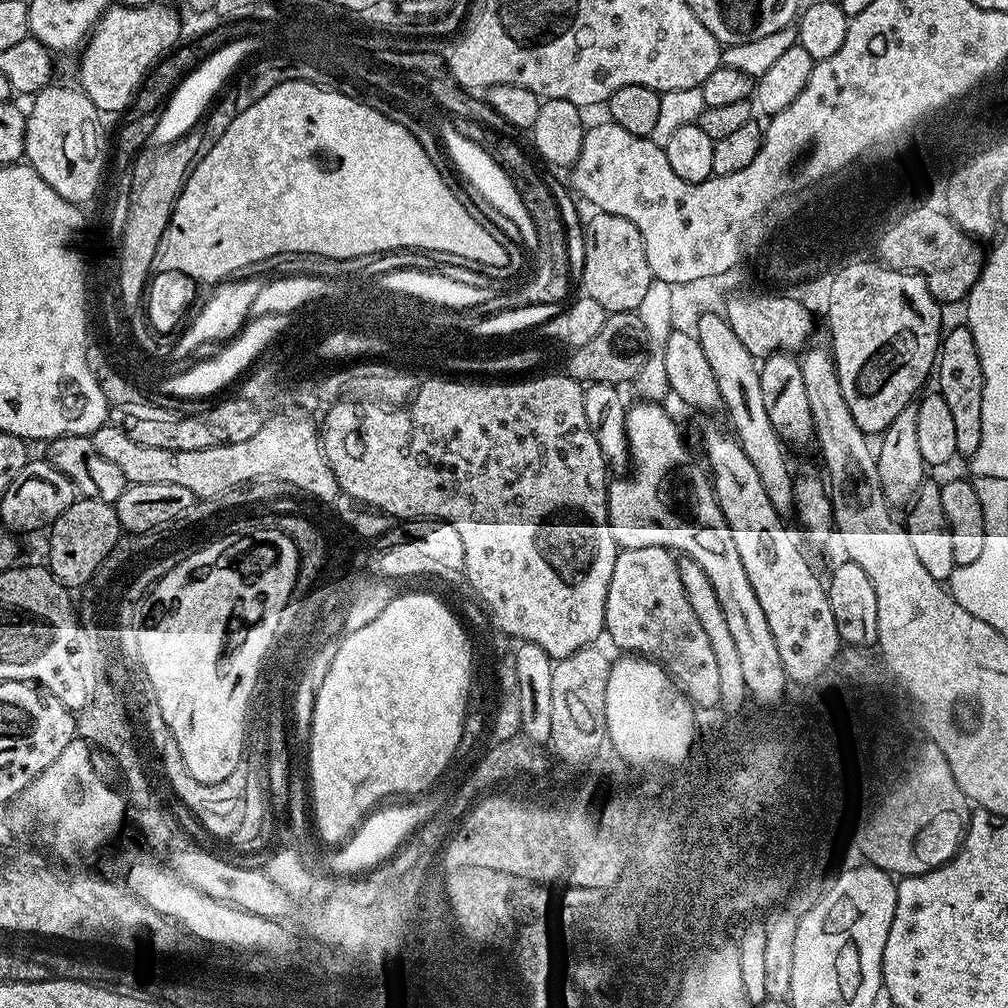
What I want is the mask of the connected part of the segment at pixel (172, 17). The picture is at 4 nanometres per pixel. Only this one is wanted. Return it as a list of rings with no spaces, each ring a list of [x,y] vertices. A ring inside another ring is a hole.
[[[116,2],[104,11],[89,36],[92,37],[86,40],[79,53],[79,87],[101,114],[120,112],[131,105],[140,83],[156,67],[161,57],[177,47],[180,20],[175,10],[164,4],[149,2],[141,8],[131,8],[123,2]]]

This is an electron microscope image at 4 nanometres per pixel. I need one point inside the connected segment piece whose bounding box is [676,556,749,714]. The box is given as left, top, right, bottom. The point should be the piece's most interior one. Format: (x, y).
(731, 682)

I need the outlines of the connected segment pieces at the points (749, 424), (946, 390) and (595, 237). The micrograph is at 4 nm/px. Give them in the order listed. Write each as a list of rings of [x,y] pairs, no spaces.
[[[706,312],[699,318],[696,338],[705,357],[709,361],[714,378],[717,381],[719,396],[723,411],[726,410],[728,416],[727,423],[732,429],[732,433],[747,458],[754,465],[754,470],[762,481],[762,486],[766,489],[766,494],[774,510],[785,518],[793,515],[795,504],[793,502],[793,476],[786,456],[784,454],[783,441],[773,428],[766,406],[763,405],[762,386],[759,367],[756,358],[746,350],[742,342],[734,335],[732,330],[721,313]]]
[[[968,327],[952,328],[949,332],[947,329],[943,333],[940,351],[936,353],[934,384],[942,394],[942,398],[946,398],[955,423],[957,457],[972,457],[974,450],[978,450],[978,442],[982,442],[984,379],[982,378],[982,362],[978,358],[978,346],[974,346],[974,334]]]
[[[599,210],[591,214],[593,216],[584,224],[584,265],[580,268],[583,295],[594,298],[607,313],[635,313],[654,279],[650,262],[646,262],[642,234],[638,234],[634,222],[626,222],[626,218],[618,214]]]

